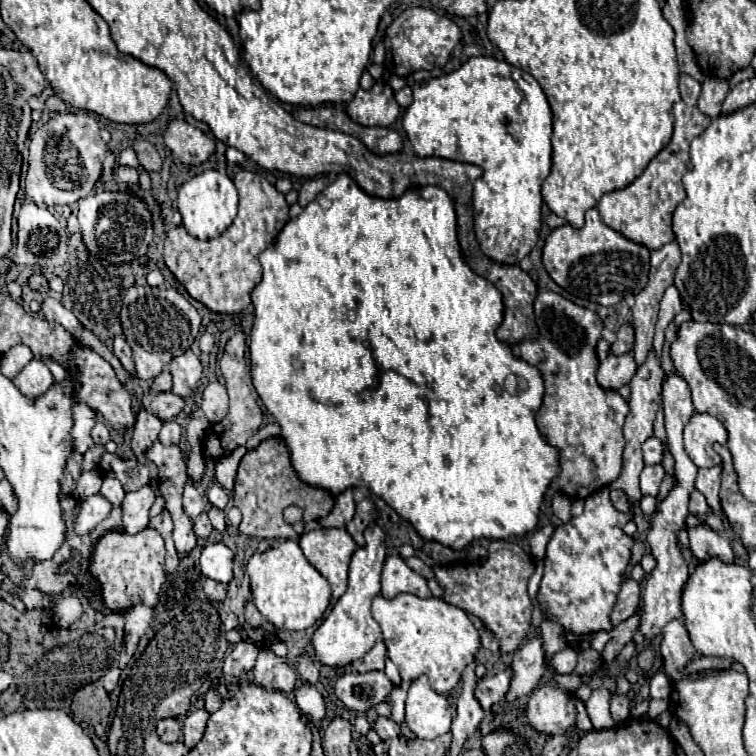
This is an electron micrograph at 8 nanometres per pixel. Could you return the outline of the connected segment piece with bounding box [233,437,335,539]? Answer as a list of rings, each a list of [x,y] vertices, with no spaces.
[[[279,437],[277,439],[267,439],[263,441],[257,449],[247,451],[239,463],[239,471],[237,471],[237,479],[235,479],[235,489],[233,489],[233,499],[235,499],[235,507],[241,511],[243,521],[239,525],[239,531],[249,535],[249,537],[257,537],[257,539],[295,539],[299,533],[293,525],[287,525],[283,521],[283,509],[289,505],[297,505],[303,509],[303,523],[311,521],[311,519],[321,519],[325,515],[329,515],[329,511],[333,509],[333,495],[325,489],[319,487],[311,487],[307,483],[303,483],[295,469],[291,467],[291,459],[289,459],[289,451],[285,441]]]

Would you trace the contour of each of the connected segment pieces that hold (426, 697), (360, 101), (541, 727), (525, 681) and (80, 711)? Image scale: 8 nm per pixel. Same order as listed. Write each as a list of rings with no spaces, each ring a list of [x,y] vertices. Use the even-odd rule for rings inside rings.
[[[425,675],[415,679],[405,701],[405,723],[421,739],[445,735],[451,727],[451,707],[445,695],[429,687]]]
[[[375,81],[371,89],[359,89],[355,93],[347,105],[347,115],[365,127],[389,127],[399,117],[399,103],[387,83]]]
[[[543,681],[529,695],[525,713],[529,725],[547,735],[571,733],[577,725],[576,707],[572,696],[553,687],[551,681]]]
[[[539,637],[529,639],[515,651],[511,671],[513,671],[513,677],[511,677],[509,691],[505,695],[507,703],[513,703],[525,695],[529,695],[539,685],[541,677],[547,671],[545,651],[543,651],[543,643]]]
[[[103,685],[93,687],[81,687],[73,695],[71,711],[79,721],[89,723],[97,737],[105,741],[105,733],[109,729],[109,713],[111,711],[111,700]]]

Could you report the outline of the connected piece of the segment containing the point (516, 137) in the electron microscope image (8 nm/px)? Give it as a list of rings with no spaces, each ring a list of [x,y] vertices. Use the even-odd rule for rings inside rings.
[[[473,57],[461,69],[457,69],[457,71],[453,71],[449,75],[443,75],[443,77],[425,81],[425,83],[417,83],[413,87],[413,103],[407,107],[407,111],[403,115],[403,127],[407,131],[407,139],[411,141],[417,157],[443,157],[443,159],[451,159],[451,161],[473,163],[473,165],[483,169],[483,175],[473,185],[473,209],[475,209],[473,217],[475,217],[475,237],[477,237],[477,243],[479,243],[481,251],[489,259],[493,259],[497,263],[503,263],[503,265],[519,265],[521,259],[531,253],[531,249],[535,247],[537,237],[539,237],[541,205],[543,205],[541,183],[547,179],[547,175],[551,171],[551,151],[553,151],[551,149],[551,133],[553,133],[553,129],[551,129],[551,109],[549,109],[549,103],[547,103],[547,97],[545,97],[543,89],[535,81],[535,77],[529,75],[523,69],[511,67],[505,61],[497,61],[493,57]]]

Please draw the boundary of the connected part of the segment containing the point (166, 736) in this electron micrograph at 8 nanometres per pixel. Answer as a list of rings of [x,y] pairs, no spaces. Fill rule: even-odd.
[[[161,719],[157,723],[157,735],[165,743],[175,743],[181,735],[181,725],[175,719]]]

